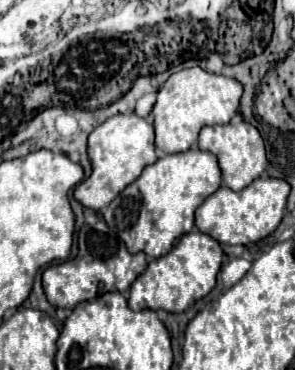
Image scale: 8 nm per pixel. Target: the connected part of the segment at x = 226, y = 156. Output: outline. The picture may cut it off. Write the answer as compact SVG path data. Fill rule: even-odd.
M235 121L235 123L227 123L227 125L203 127L201 133L199 133L199 149L211 151L217 157L221 173L223 173L223 183L233 191L241 191L243 187L247 187L267 167L263 137L257 131L257 127L253 127L247 121Z

